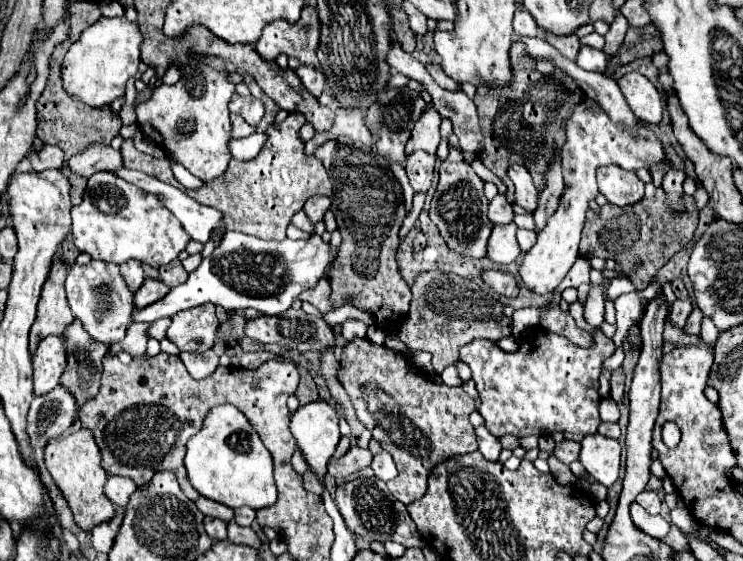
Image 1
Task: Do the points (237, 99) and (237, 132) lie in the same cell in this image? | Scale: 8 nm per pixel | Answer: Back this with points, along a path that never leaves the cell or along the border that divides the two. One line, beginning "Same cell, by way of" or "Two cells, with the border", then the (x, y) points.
Two cells, with the border (231, 113), (240, 114), (240, 116), (242, 116), (242, 118), (252, 128), (255, 129)

